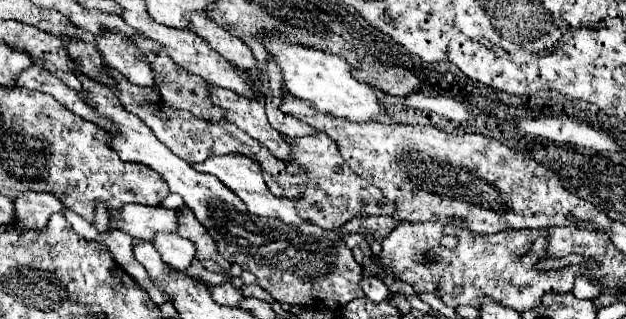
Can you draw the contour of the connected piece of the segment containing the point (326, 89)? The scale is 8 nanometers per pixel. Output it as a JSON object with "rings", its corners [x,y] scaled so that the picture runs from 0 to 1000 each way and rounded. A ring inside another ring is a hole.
{"rings":[[[417,113],[414,125],[452,213],[452,276],[468,301],[497,320],[513,351],[526,351],[558,382],[625,382],[625,370],[618,364],[618,339],[602,307],[602,276],[586,257],[567,251],[561,238],[561,207],[554,188],[526,163],[500,157],[484,138],[465,138],[436,113]]]}

